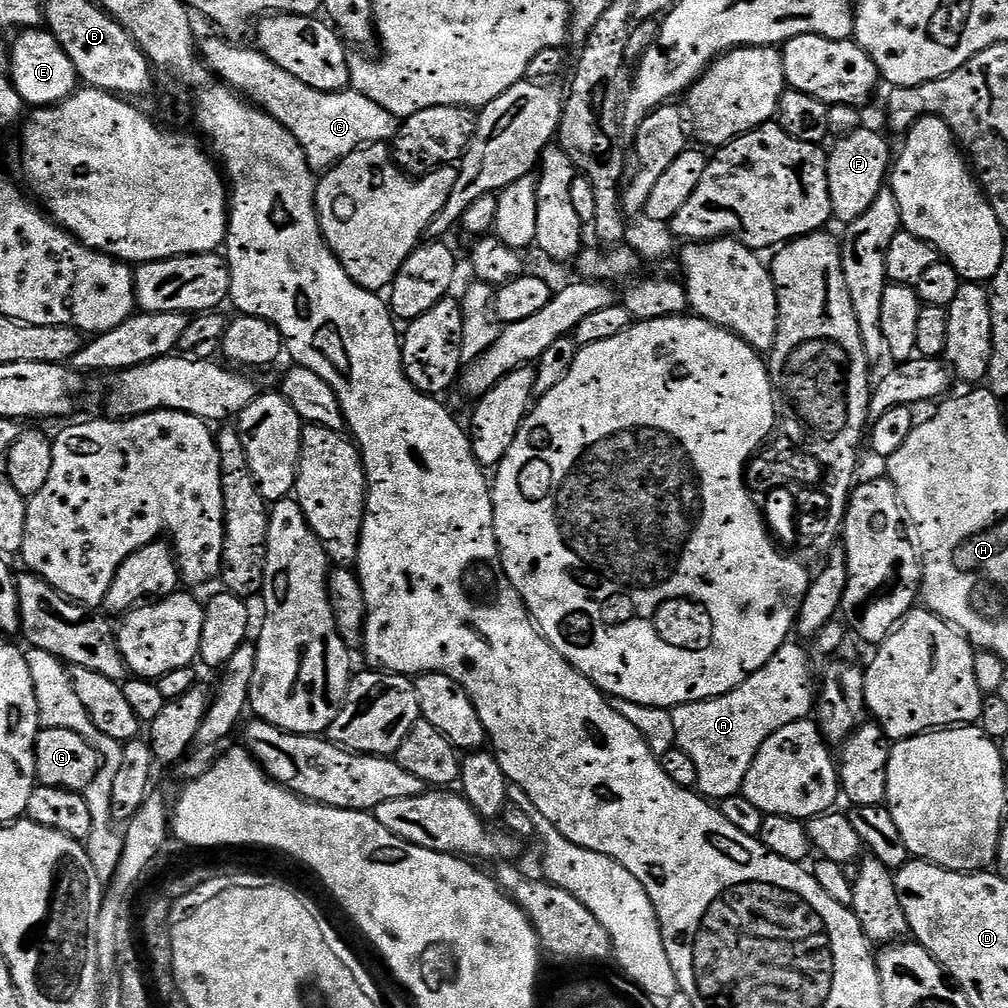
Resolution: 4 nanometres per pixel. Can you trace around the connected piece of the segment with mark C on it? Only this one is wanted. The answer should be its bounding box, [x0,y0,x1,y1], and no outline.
[189,11,402,170]

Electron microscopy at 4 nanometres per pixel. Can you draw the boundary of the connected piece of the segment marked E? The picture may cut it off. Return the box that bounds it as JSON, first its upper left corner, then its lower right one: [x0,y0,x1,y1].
[10,26,81,108]

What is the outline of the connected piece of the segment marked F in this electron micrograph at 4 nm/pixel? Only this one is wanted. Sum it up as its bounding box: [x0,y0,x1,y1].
[827,126,894,222]

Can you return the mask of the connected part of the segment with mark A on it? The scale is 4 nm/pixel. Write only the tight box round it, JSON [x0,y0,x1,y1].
[671,642,814,802]

